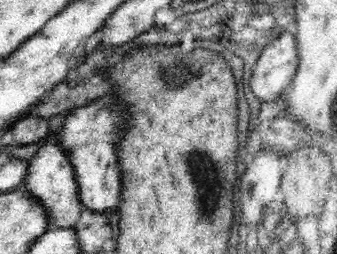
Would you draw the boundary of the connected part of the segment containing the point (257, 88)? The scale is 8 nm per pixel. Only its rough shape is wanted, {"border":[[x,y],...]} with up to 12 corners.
{"border":[[284,33],[262,50],[251,93],[274,101],[298,69],[296,35]]}

